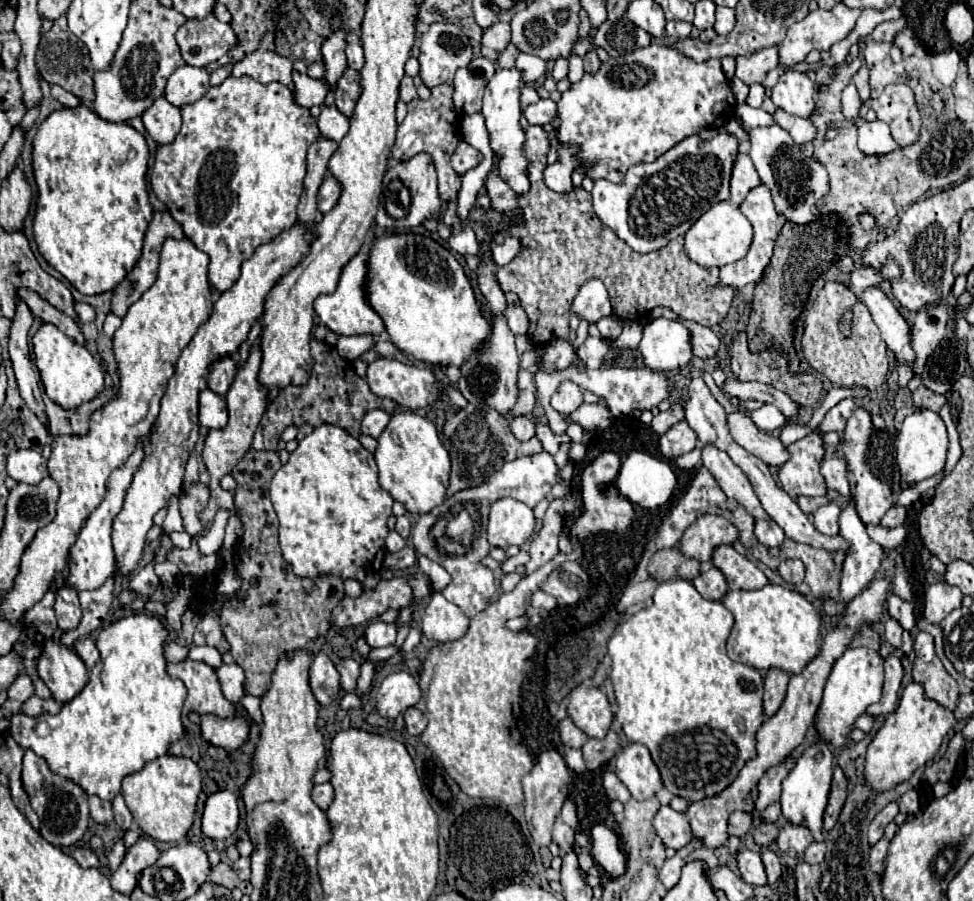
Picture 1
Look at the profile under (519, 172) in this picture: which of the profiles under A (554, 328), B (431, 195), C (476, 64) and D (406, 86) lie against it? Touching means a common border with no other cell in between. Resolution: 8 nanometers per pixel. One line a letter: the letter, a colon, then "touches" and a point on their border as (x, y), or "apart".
A: touches (526, 172)
B: apart
C: touches (485, 87)
D: apart

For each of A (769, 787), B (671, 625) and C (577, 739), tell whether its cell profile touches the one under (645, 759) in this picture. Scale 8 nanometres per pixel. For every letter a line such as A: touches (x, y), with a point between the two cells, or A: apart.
A: apart
B: touches (652, 759)
C: apart

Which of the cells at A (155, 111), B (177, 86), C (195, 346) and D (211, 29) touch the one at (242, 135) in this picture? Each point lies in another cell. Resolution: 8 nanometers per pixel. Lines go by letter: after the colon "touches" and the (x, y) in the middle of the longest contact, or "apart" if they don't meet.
A: touches (178, 130)
B: touches (197, 99)
C: touches (253, 253)
D: apart

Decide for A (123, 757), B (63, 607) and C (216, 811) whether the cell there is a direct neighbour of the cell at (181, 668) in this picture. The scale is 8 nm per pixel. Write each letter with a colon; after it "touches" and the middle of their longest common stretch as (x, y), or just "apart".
A: touches (182, 683)
B: apart
C: apart

